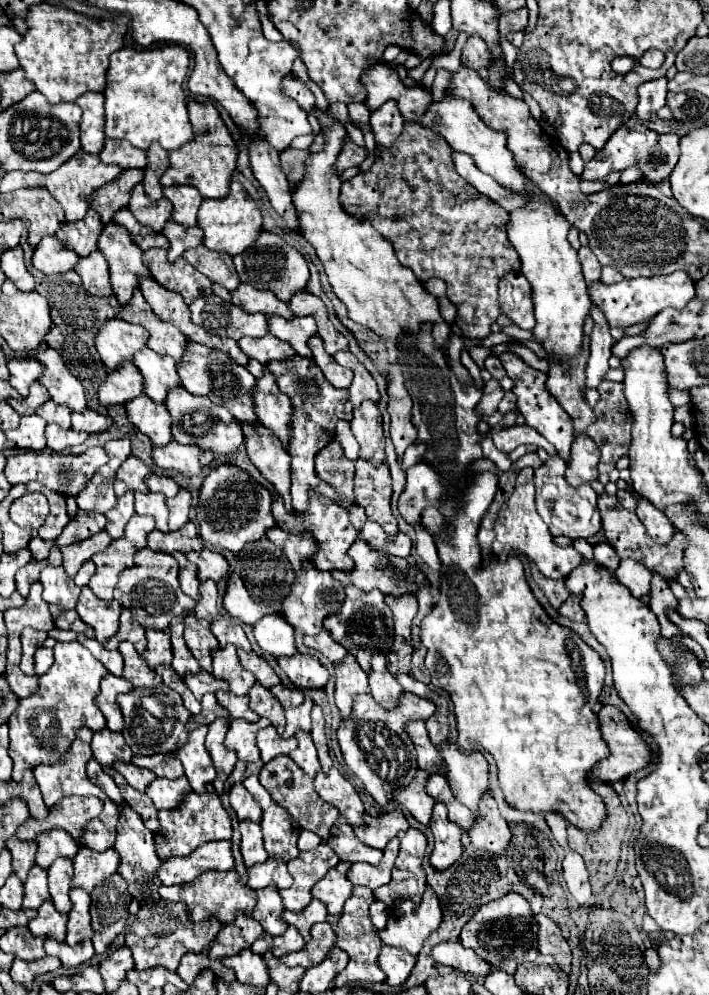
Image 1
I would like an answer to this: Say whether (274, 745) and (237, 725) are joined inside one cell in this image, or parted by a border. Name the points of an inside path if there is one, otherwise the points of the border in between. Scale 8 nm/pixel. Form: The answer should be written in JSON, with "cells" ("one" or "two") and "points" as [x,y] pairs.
{"cells":"two","points":[[260,760],[260,749],[257,747],[256,744],[256,736],[261,729],[271,726]]}

